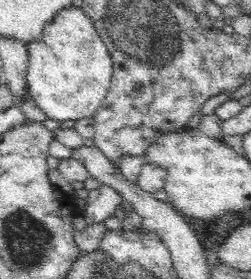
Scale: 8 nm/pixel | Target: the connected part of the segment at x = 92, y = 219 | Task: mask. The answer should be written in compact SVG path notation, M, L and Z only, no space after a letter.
M101 184L99 188L89 190L86 196L85 211L82 215L86 226L97 226L113 216L119 208L122 198L115 189Z

